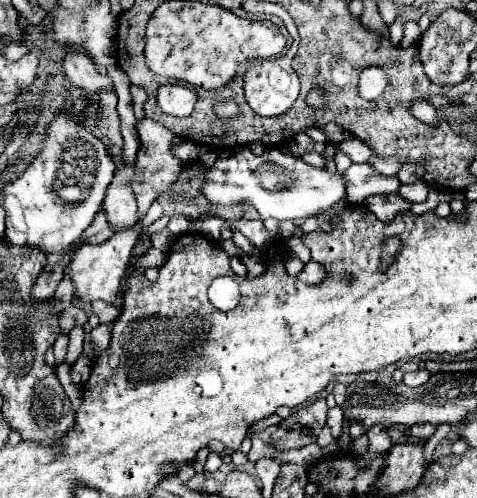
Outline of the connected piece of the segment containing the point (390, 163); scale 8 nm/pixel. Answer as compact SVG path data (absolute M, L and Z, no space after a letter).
M371 156L369 164L381 176L395 176L401 166L401 162L397 162L397 158L381 158L381 156Z

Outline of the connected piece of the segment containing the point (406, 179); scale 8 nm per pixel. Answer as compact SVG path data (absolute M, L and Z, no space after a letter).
M404 164L399 172L398 178L402 184L413 184L423 181L425 170L423 164Z

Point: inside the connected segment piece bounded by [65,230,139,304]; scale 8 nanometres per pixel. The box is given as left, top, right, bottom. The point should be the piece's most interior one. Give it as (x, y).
(97, 271)

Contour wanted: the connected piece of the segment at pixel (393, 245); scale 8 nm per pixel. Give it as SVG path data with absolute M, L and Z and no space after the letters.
M389 237L384 241L383 252L381 257L382 269L385 270L395 259L401 247L399 237Z

